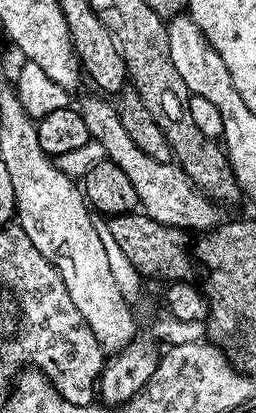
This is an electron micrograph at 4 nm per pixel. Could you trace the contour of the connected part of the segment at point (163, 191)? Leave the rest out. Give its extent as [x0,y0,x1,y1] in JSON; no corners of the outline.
[79,95,223,234]

